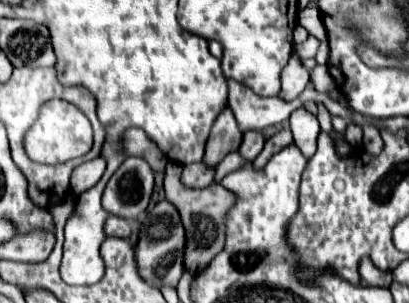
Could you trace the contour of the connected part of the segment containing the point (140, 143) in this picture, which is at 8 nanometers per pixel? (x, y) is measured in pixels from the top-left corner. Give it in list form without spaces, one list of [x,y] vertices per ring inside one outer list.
[[[130,129],[130,131],[126,131],[126,135],[124,135],[124,139],[122,139],[122,147],[126,149],[126,155],[144,157],[154,171],[164,173],[166,157],[160,153],[160,149],[158,149],[158,147],[146,137],[146,133],[142,133],[140,129]]]

